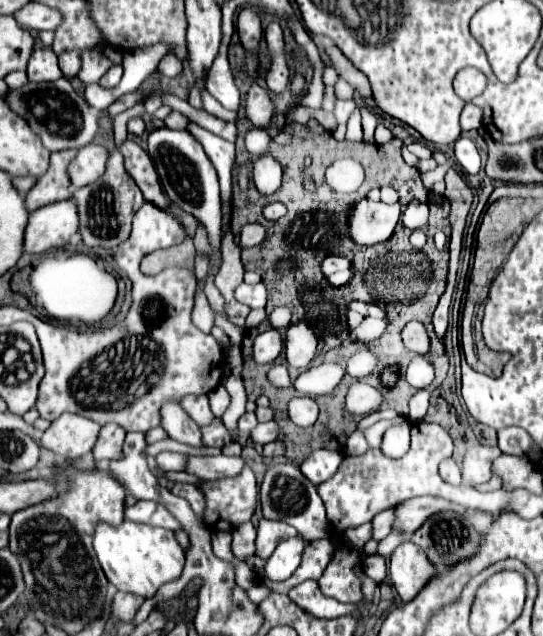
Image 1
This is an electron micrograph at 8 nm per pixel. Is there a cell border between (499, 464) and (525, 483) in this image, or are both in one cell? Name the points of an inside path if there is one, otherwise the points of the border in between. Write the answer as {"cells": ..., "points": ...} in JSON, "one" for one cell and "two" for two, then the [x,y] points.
{"cells":"one","points":[[515,470]]}

